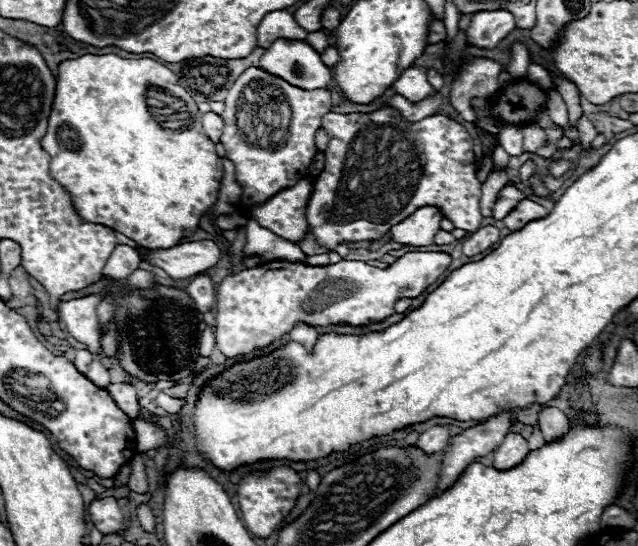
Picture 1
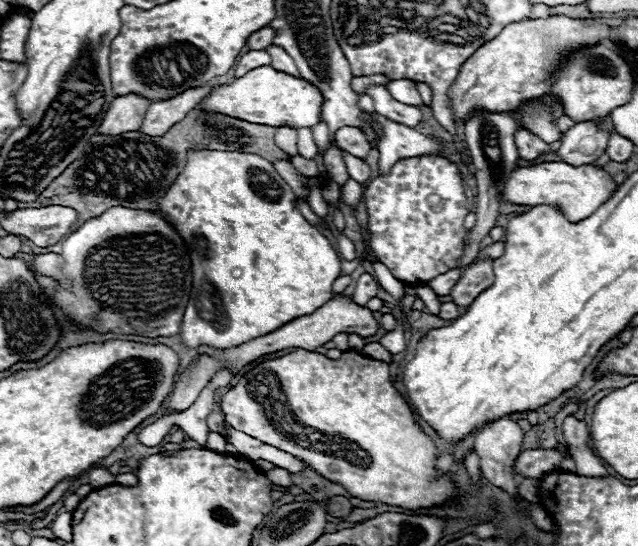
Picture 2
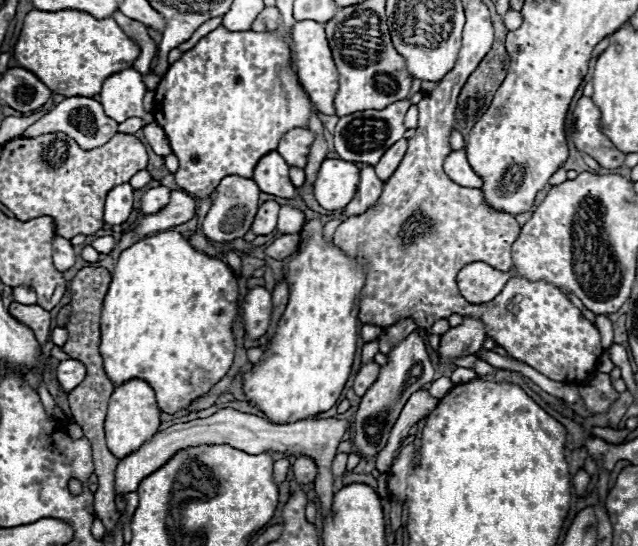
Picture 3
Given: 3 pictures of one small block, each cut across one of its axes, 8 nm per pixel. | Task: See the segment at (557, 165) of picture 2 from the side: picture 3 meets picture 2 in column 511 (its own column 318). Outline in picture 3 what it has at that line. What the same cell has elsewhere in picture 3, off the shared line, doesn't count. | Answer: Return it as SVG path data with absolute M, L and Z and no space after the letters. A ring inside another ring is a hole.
M324 160L314 184L314 196L326 210L342 210L358 192L360 170L354 162Z

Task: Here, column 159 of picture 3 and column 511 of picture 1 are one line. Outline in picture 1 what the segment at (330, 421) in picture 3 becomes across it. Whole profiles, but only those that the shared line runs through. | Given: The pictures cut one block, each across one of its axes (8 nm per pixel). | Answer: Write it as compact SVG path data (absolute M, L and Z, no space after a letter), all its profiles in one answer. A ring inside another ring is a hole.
M510 432L504 438L502 446L494 452L494 468L496 470L510 470L510 468L522 464L528 454L530 454L528 442L520 434Z

